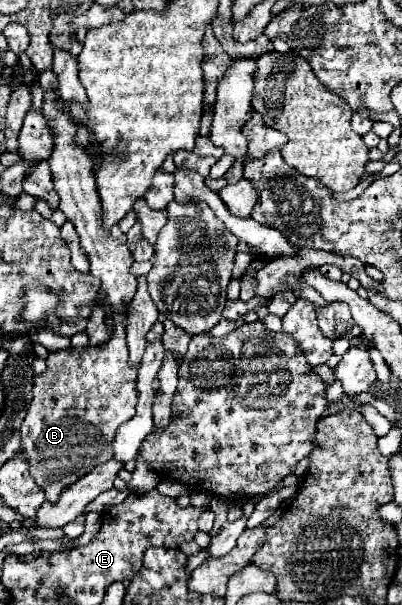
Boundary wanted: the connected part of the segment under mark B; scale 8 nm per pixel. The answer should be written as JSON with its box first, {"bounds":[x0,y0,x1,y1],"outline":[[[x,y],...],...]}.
{"bounds":[19,308,137,504],"outline":[[[113,308],[113,336],[101,348],[67,348],[49,352],[47,370],[35,376],[33,400],[19,430],[21,452],[29,464],[29,474],[35,484],[45,492],[47,502],[57,504],[61,492],[75,484],[81,476],[89,474],[95,466],[113,458],[113,438],[117,428],[135,416],[137,404],[137,374],[129,364],[129,350],[125,342],[125,312]]]}

